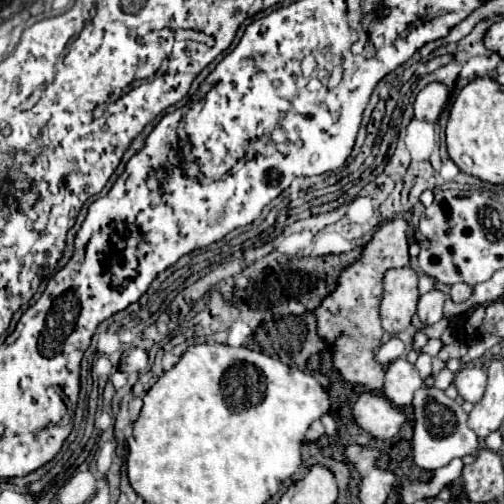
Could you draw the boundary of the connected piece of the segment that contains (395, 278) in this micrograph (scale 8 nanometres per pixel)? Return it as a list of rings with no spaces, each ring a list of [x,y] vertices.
[[[411,267],[387,269],[383,275],[383,289],[385,297],[379,305],[383,329],[397,335],[409,327],[411,317],[417,311],[417,273]]]

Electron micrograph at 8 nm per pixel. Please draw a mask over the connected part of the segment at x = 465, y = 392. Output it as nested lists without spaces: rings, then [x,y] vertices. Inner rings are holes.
[[[463,367],[455,373],[455,387],[459,391],[459,395],[469,401],[469,403],[477,403],[483,393],[485,393],[485,385],[487,385],[487,373],[481,367]]]

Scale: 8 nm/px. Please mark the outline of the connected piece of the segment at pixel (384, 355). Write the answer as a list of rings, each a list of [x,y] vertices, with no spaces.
[[[391,337],[387,343],[383,343],[383,345],[379,347],[379,351],[377,351],[375,357],[377,357],[379,363],[387,365],[387,363],[395,361],[397,357],[401,357],[401,355],[405,353],[405,349],[407,349],[407,345],[405,345],[399,337]]]

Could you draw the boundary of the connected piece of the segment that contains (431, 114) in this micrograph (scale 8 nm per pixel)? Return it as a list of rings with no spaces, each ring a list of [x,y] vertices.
[[[429,83],[425,89],[419,91],[419,95],[413,103],[415,119],[437,121],[447,99],[449,99],[449,93],[447,93],[447,87],[443,83]]]

